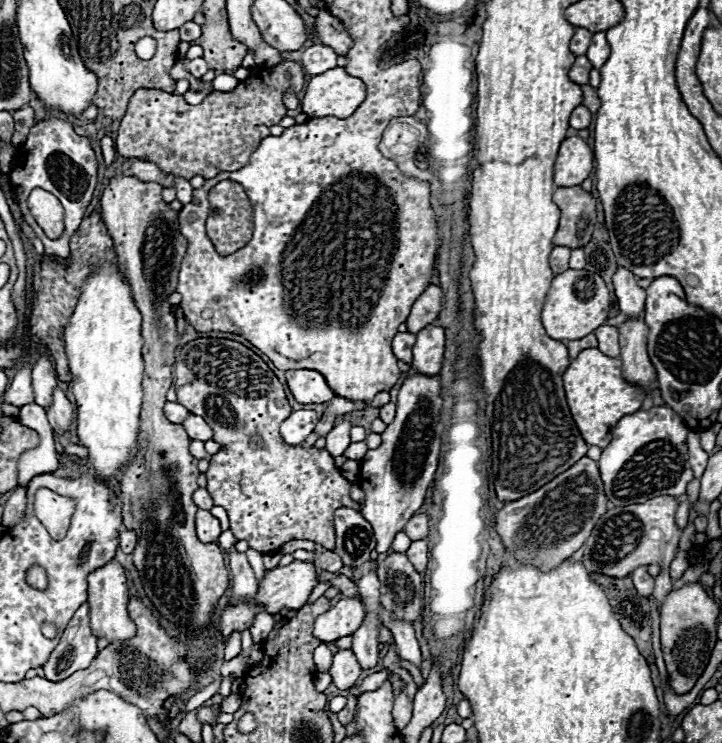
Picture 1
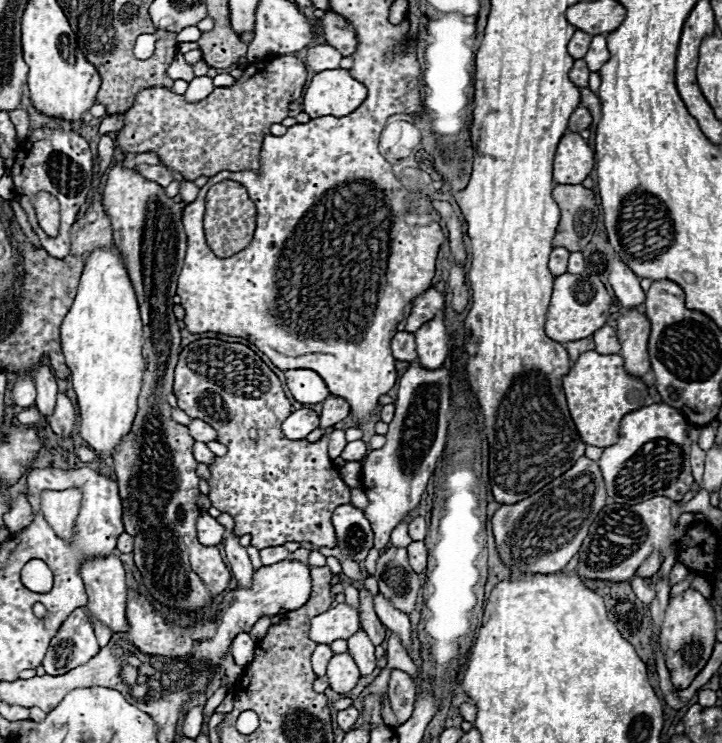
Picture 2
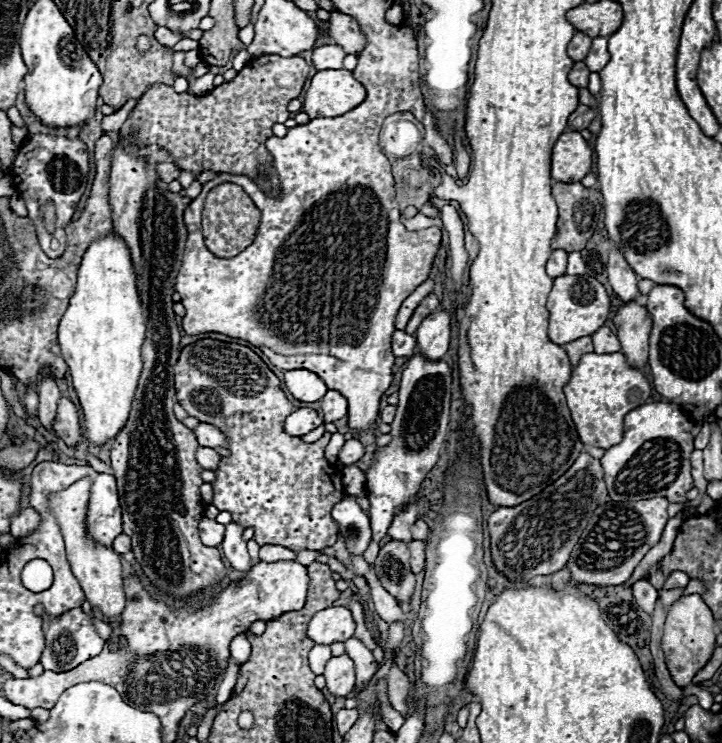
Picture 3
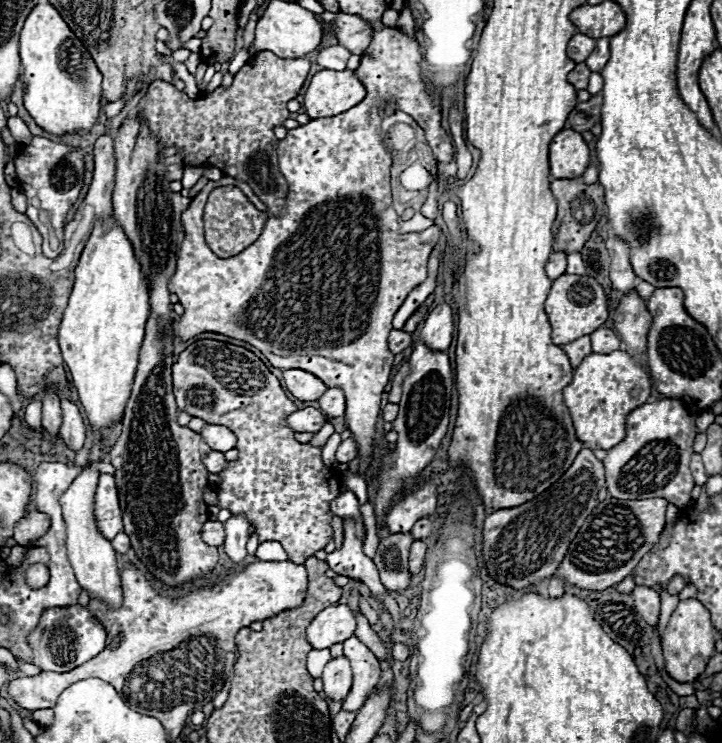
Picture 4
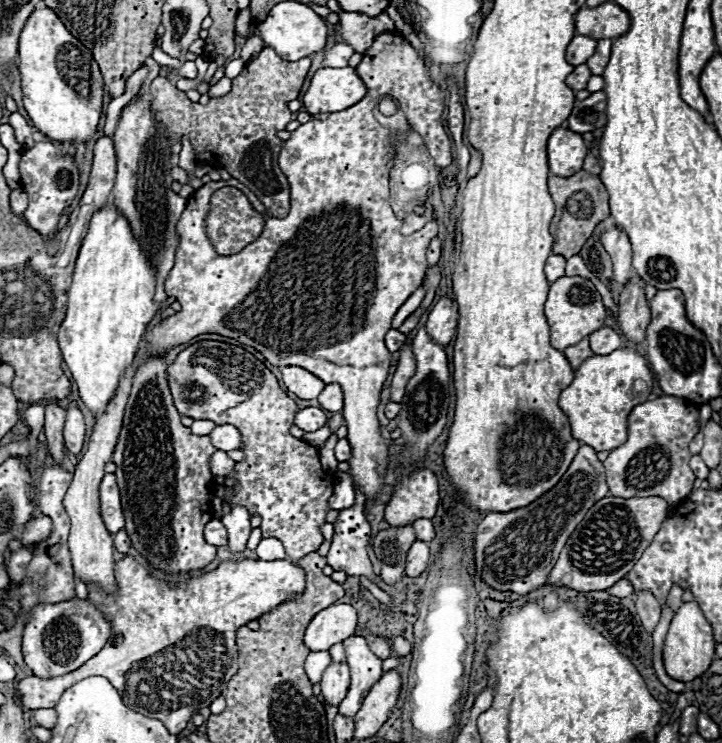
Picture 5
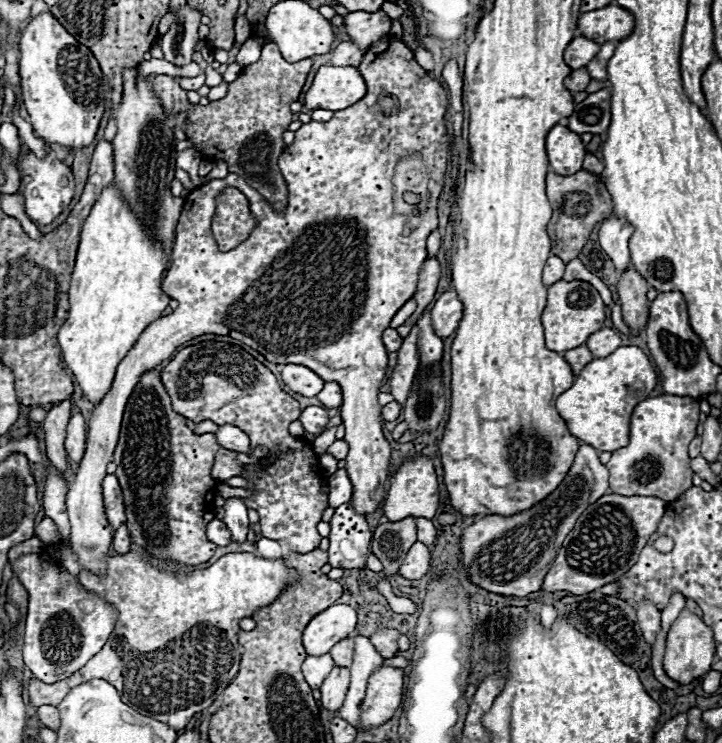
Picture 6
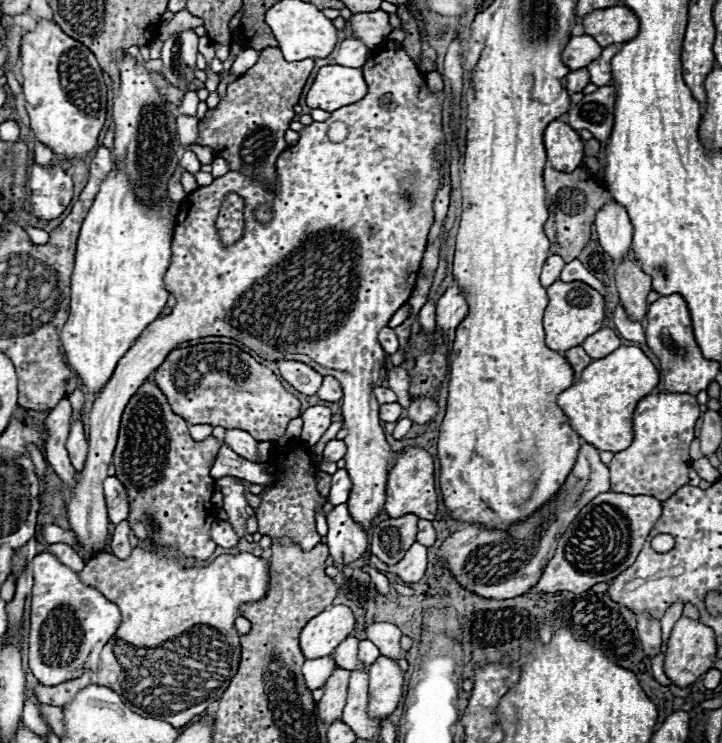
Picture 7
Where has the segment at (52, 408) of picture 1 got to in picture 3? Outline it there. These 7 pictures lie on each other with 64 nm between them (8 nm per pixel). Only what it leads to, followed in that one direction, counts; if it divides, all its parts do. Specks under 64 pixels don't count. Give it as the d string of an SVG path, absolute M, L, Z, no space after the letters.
M60 398L58 402L58 416L54 420L54 432L58 438L62 438L68 446L76 446L82 438L80 432L80 418L76 406L68 398Z

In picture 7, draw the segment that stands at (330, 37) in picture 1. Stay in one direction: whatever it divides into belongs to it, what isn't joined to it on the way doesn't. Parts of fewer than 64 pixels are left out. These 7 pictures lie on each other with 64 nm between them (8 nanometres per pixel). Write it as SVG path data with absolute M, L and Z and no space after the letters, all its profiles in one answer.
M384 10L376 12L360 12L350 16L350 28L352 34L362 40L370 50L382 44L388 34L392 32L392 26L388 22L388 14Z

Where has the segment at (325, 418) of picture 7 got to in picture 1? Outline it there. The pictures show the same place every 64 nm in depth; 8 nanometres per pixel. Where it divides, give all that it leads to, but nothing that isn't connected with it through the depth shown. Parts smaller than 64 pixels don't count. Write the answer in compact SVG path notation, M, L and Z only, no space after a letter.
M296 410L280 424L280 434L286 444L298 446L308 438L308 434L314 432L316 422L318 416L314 410Z

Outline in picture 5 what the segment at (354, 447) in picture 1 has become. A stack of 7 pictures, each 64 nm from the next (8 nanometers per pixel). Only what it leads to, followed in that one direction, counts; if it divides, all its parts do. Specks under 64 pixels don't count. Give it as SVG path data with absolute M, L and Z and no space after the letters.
M344 438L344 440L338 440L334 452L336 452L336 460L338 460L338 462L348 462L350 456L352 456L352 446L350 446L350 442Z

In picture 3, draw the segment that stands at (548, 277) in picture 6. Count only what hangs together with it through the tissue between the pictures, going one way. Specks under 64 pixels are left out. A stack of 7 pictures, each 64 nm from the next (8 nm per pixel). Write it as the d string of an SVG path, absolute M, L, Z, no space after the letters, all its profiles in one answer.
M554 250L550 260L548 260L548 264L546 264L546 272L552 278L566 274L566 260L568 260L568 252L566 250Z

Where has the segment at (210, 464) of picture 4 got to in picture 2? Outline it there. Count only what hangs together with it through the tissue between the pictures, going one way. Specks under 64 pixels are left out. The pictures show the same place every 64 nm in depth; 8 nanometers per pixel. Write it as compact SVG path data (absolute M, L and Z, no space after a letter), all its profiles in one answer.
M196 442L196 444L194 444L194 448L192 448L192 452L194 452L194 458L196 458L198 462L210 464L210 462L214 460L214 454L208 450L208 446L206 446L204 442Z

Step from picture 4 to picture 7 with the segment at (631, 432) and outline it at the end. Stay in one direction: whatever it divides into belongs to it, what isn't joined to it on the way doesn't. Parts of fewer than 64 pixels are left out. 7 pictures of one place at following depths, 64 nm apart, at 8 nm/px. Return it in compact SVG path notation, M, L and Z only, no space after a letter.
M648 394L634 410L634 440L626 450L614 454L610 468L612 492L644 494L668 500L682 486L688 484L688 446L694 440L694 426L700 408L690 394Z

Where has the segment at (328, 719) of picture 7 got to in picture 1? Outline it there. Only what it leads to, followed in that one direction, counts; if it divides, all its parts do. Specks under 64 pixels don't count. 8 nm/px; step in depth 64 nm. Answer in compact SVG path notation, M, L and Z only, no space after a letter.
M340 650L334 654L334 662L330 666L330 676L332 676L332 682L336 684L336 688L340 688L340 690L352 688L360 676L360 672L362 672L362 668L352 650Z

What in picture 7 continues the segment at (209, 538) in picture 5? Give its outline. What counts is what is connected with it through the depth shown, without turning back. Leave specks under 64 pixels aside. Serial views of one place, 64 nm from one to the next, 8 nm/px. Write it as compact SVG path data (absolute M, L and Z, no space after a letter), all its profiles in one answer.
M216 520L214 524L212 524L212 528L210 528L210 534L212 534L212 540L218 544L218 546L222 546L222 548L232 548L232 546L236 546L238 544L238 536L236 536L236 532L234 532L234 528L228 524L228 522L224 522L224 520Z

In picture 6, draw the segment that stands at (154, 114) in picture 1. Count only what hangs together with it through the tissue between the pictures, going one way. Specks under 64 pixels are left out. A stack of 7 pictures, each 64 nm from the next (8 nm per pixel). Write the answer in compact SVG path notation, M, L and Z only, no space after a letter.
M268 42L262 48L260 60L246 66L242 74L234 82L230 82L228 94L216 102L210 102L208 106L190 104L186 98L186 90L182 90L174 82L174 78L166 74L154 76L152 90L168 116L176 116L180 112L186 116L184 132L206 160L226 162L232 174L244 178L246 184L258 190L276 212L282 212L286 210L288 202L286 180L278 168L278 156L286 146L282 140L282 132L288 130L288 124L294 120L290 104L298 100L310 66L312 58L286 62L276 44Z

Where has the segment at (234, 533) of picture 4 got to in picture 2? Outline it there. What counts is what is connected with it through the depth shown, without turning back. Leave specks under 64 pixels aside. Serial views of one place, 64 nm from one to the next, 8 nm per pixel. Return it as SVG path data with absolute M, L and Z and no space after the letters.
M230 534L230 538L224 544L226 548L226 558L228 564L232 568L232 576L238 582L238 588L250 588L252 586L252 576L254 576L254 568L250 564L250 558L246 554L246 548L242 548L238 544L238 536Z

